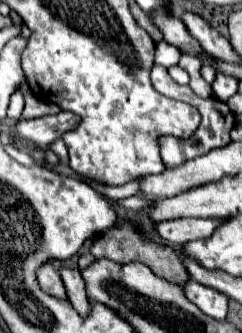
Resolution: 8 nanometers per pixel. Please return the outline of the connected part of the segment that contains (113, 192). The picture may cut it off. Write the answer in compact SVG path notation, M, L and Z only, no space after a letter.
M92 180L89 184L108 200L119 200L134 196L139 191L139 183L137 181L131 181L121 186L103 185Z

